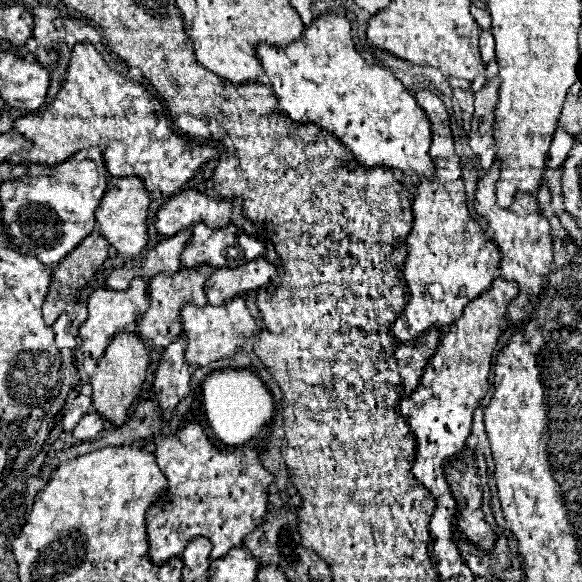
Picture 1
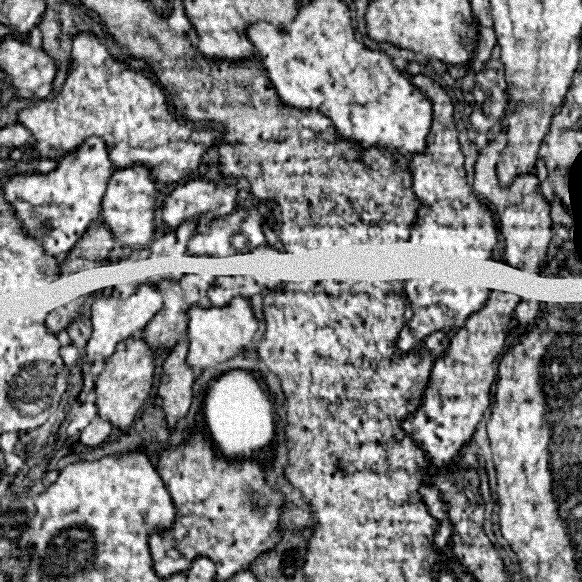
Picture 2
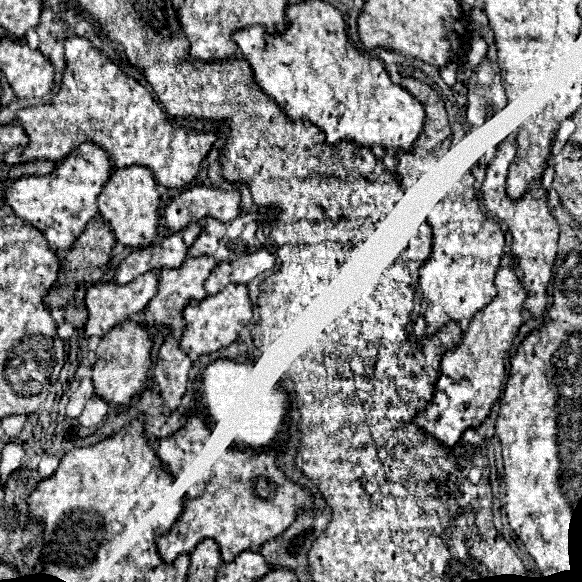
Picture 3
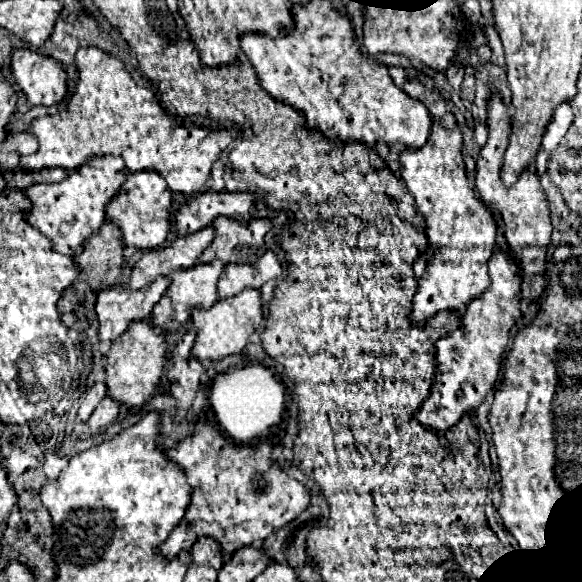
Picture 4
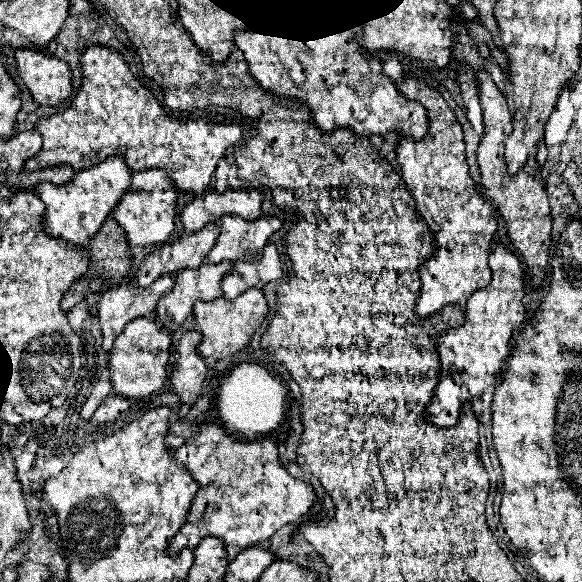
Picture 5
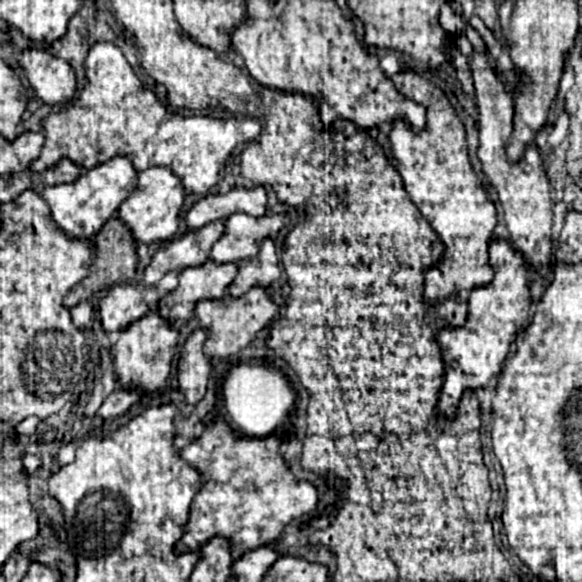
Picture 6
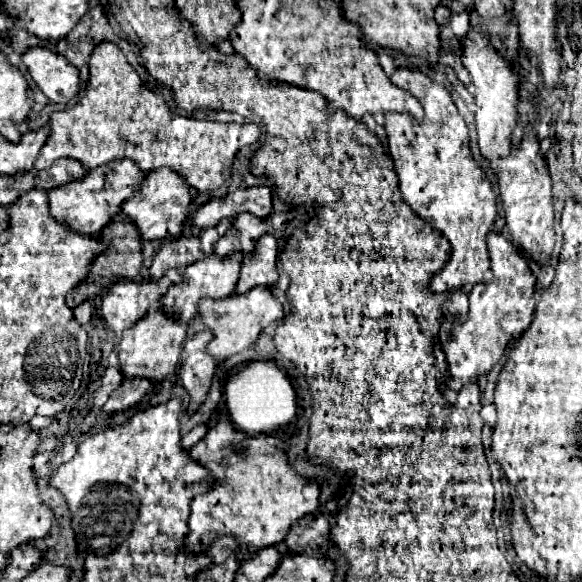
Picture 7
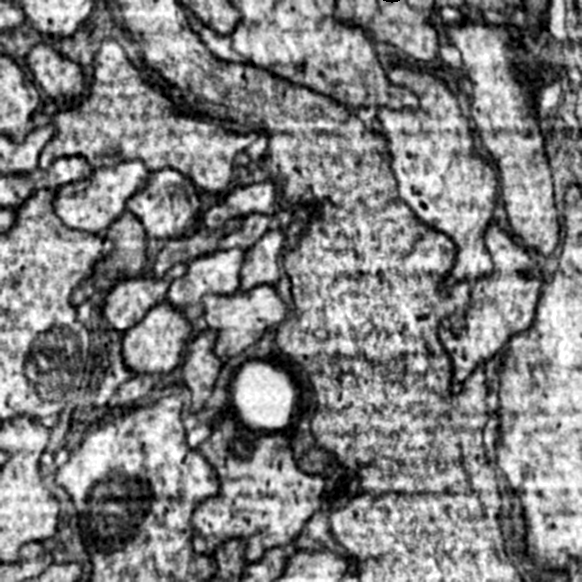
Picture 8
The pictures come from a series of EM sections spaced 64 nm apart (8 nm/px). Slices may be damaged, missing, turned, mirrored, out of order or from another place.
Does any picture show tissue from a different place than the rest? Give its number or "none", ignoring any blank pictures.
none

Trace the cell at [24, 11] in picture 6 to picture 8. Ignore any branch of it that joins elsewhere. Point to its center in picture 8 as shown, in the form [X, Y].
[57, 13]

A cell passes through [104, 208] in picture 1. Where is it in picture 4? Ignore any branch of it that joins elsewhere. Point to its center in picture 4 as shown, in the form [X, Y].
[142, 210]

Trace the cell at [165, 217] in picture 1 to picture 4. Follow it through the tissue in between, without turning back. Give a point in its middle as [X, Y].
[197, 214]

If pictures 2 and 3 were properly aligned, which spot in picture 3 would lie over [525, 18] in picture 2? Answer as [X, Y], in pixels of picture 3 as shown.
[518, 24]

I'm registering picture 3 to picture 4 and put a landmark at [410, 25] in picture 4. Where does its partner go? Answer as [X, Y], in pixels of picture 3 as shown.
[403, 19]

